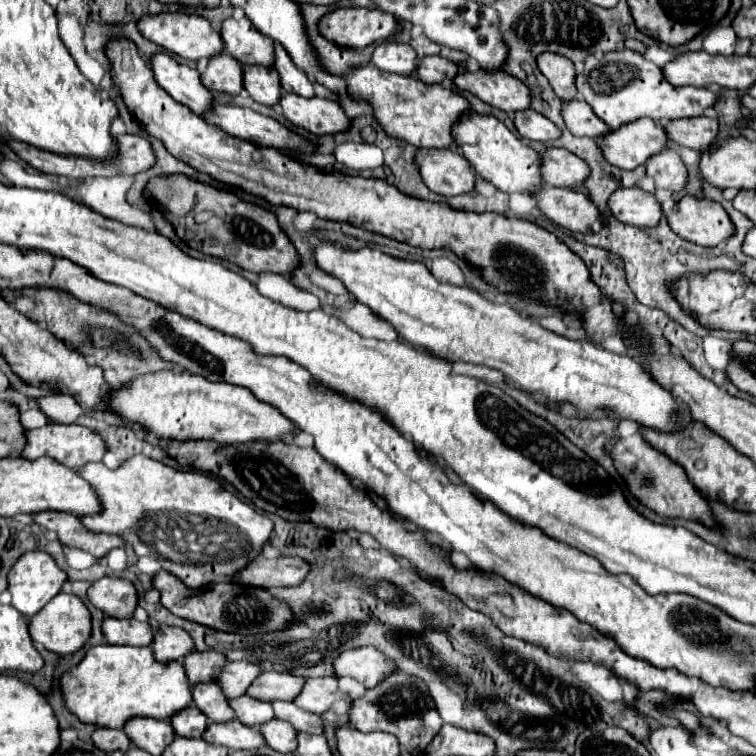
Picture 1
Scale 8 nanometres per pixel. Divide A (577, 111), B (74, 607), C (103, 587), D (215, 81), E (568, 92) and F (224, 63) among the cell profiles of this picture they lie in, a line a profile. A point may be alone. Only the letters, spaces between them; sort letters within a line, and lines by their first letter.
A
B
C
D F
E

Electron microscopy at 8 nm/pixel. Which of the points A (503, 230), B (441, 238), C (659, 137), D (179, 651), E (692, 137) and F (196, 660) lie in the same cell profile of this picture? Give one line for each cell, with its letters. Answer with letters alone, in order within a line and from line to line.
A B
C
D
E
F

